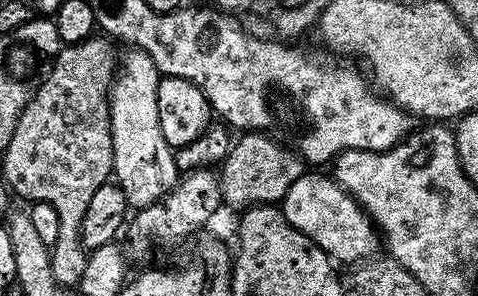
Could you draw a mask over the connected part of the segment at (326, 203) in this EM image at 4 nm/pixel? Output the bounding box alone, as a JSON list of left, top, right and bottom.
[280,172,380,264]

